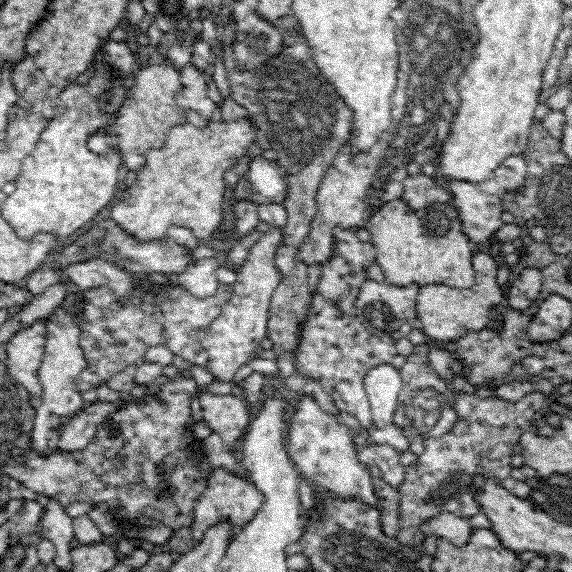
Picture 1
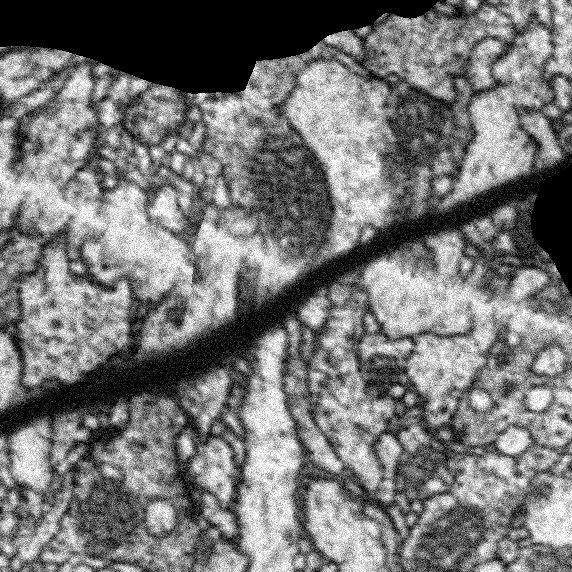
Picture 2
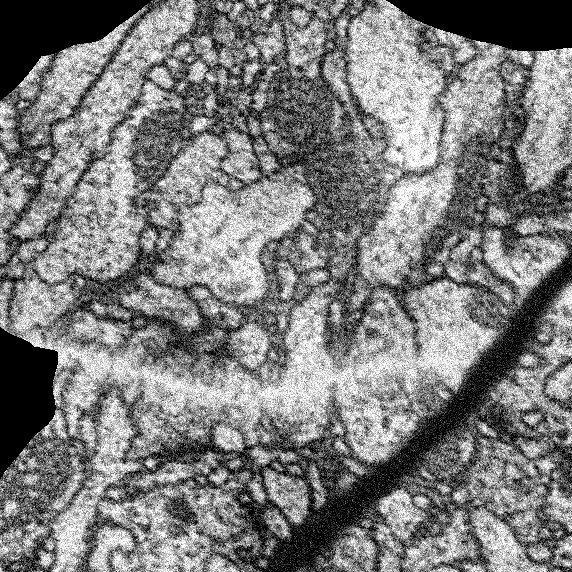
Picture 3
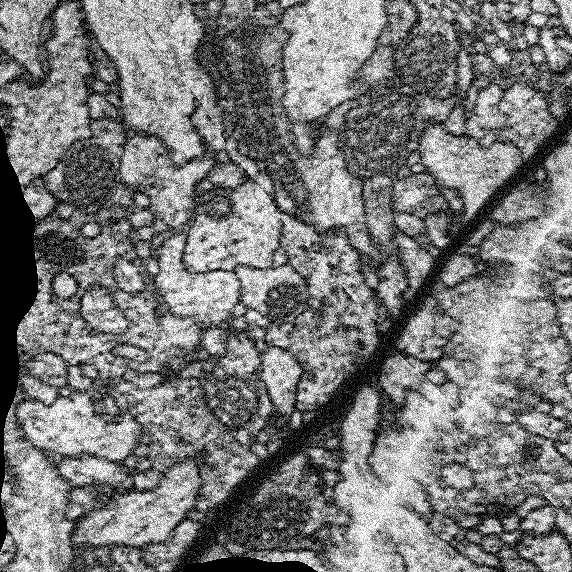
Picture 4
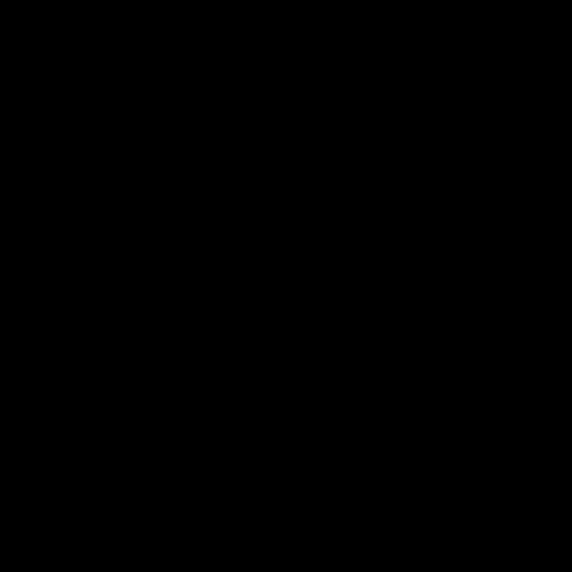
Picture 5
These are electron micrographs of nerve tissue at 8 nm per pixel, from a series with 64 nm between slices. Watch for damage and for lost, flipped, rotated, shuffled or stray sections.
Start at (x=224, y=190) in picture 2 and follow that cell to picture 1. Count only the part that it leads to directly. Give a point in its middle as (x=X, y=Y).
(x=220, y=76)

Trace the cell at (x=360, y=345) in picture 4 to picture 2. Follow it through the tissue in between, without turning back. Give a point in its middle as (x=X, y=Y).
(x=344, y=411)

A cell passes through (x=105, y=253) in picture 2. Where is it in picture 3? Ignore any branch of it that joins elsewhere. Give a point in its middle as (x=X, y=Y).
(x=198, y=164)

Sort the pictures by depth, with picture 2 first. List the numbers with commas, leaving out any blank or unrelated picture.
2, 1, 4, 3

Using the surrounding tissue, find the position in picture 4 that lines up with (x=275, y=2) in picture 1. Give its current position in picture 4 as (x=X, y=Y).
(x=404, y=17)

